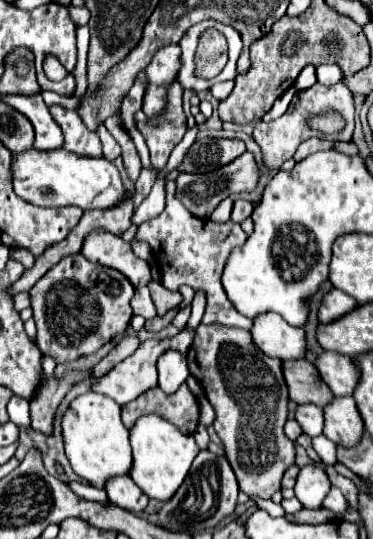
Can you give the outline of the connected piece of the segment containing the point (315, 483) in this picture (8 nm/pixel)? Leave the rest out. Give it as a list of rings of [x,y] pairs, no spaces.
[[[317,465],[301,467],[295,483],[295,497],[301,501],[303,507],[319,509],[329,489],[331,489],[331,481],[321,467]]]

